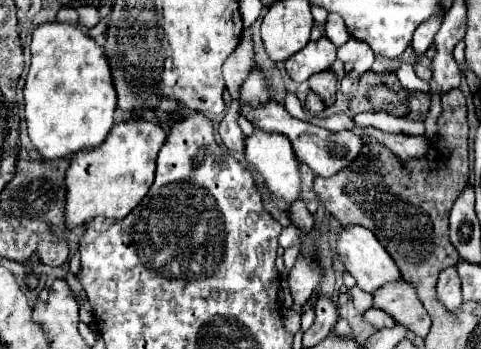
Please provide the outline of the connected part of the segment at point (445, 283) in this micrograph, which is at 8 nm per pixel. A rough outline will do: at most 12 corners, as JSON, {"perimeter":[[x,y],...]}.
{"perimeter":[[448,267],[436,283],[438,301],[454,313],[462,305],[460,279]]}

